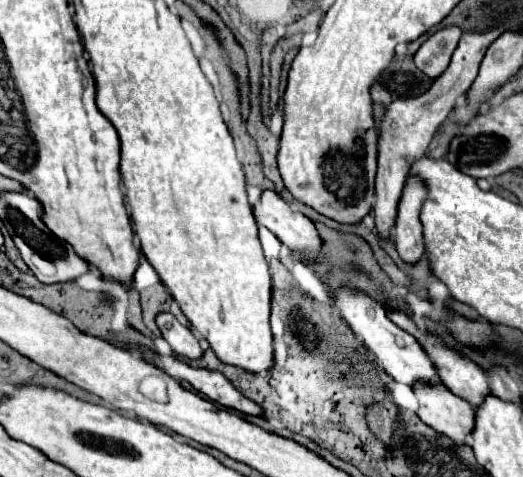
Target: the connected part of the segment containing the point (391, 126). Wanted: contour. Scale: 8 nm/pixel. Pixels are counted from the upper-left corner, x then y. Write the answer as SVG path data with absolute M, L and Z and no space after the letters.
M489 28L487 32L463 32L461 42L457 50L453 52L449 68L433 82L433 86L417 96L417 98L401 98L393 100L379 126L379 140L377 140L377 178L375 178L375 206L373 206L373 218L375 218L375 230L379 238L389 238L395 226L395 216L397 216L397 204L403 194L405 178L409 172L409 162L417 160L423 156L429 148L429 142L433 138L433 132L437 126L447 118L449 110L455 106L455 100L463 96L473 80L477 78L481 60L487 52L487 48L493 44L503 34L505 28Z

